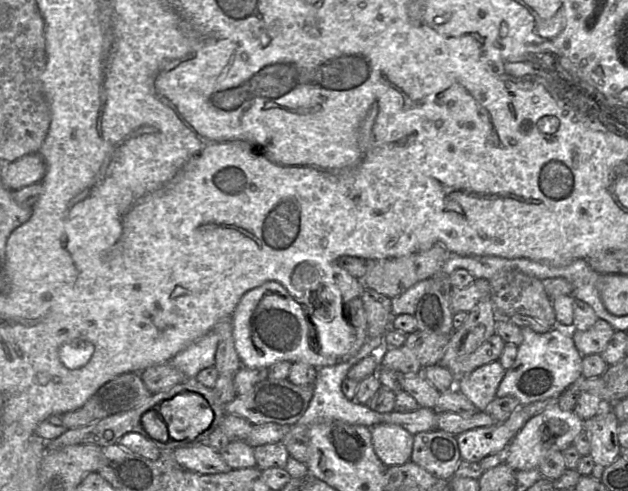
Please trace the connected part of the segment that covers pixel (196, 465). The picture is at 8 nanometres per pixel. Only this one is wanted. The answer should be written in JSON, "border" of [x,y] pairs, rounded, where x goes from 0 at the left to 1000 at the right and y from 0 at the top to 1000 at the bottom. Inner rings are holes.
{"border":[[[330,900],[282,910],[274,929],[287,951],[318,965],[358,963],[368,955]]]}

